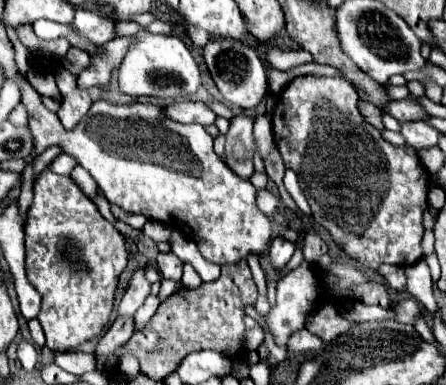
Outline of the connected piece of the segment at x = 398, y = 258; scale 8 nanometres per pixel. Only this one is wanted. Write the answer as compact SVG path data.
M298 76L284 88L274 108L274 140L284 164L298 174L300 188L308 198L316 222L330 232L336 246L370 270L376 270L384 262L410 266L422 258L422 216L428 206L430 174L420 164L412 146L392 146L386 142L380 130L362 118L356 102L358 94L354 86L342 78Z

